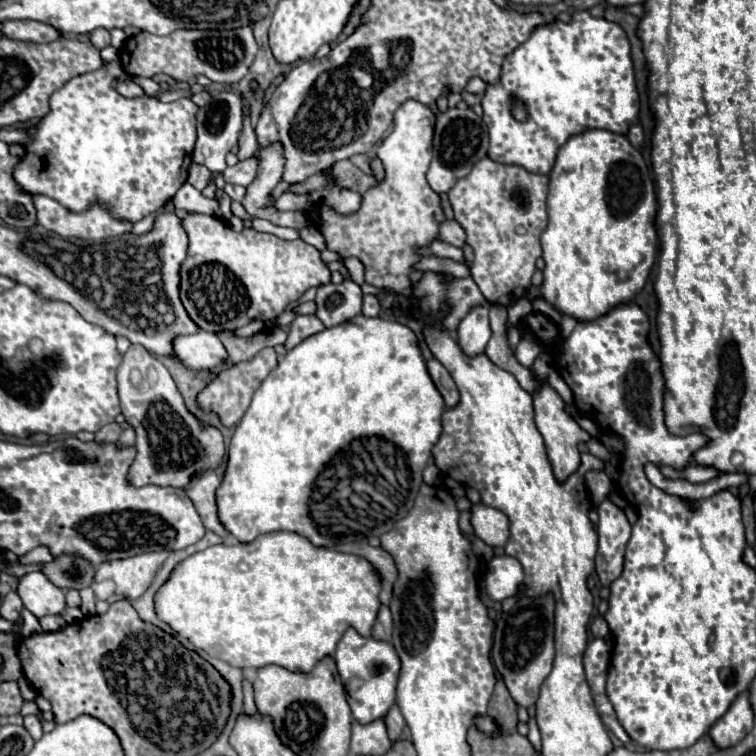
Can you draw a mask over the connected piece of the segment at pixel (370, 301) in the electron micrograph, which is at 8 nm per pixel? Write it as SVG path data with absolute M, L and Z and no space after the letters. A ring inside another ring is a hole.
M364 296L364 308L362 308L362 314L364 316L378 316L380 312L380 302L376 296Z

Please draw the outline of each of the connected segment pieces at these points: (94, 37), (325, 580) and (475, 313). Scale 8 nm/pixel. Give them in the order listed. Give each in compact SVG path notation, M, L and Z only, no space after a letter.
M98 28L98 30L90 32L90 42L92 42L98 50L104 48L104 46L108 46L108 44L110 44L110 34L108 34L108 30Z
M272 532L272 534L264 534L258 536L258 540L250 542L250 544L218 544L218 546L210 546L202 552L196 552L192 556L188 556L186 560L182 560L172 576L168 578L168 582L158 590L156 594L156 614L162 622L170 624L170 628L178 634L188 638L194 648L208 652L210 656L216 656L224 662L228 662L230 666L238 666L238 668L262 668L262 666L282 666L290 672L310 672L322 658L332 656L334 648L338 644L338 640L342 638L342 634L348 628L354 628L360 636L372 636L372 626L376 622L378 610L380 610L380 590L382 590L382 578L378 574L378 570L360 556L354 554L344 554L338 550L326 550L326 548L316 548L310 544L308 538L296 534L296 532Z
M478 304L474 306L458 324L458 342L460 348L464 350L464 354L468 356L476 356L480 352L484 352L488 338L490 338L490 304Z

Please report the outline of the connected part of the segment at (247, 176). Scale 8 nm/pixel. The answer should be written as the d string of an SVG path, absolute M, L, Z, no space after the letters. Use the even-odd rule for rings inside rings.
M256 156L252 158L246 158L246 160L240 160L236 166L230 166L222 172L224 180L230 182L230 184L240 184L240 186L246 186L254 180L256 176L256 170L258 170L258 160Z

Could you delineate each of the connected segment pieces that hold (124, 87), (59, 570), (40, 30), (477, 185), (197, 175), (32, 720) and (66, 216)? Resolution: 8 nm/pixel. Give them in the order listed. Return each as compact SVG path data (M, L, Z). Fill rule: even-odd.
M122 80L122 82L118 82L118 84L116 84L116 90L118 90L122 96L126 96L126 98L140 98L140 96L144 96L144 90L142 90L136 82L132 82L132 80Z
M76 556L54 558L54 562L46 564L46 568L42 572L58 588L64 588L64 590L86 588L92 584L92 578L94 578L94 568L90 568L90 564L86 564L86 560L76 558Z
M6 20L2 32L4 36L10 36L14 40L30 40L30 42L54 42L62 36L62 32L56 30L54 26L36 20Z
M482 158L472 172L448 192L456 222L466 230L466 242L474 250L472 278L490 304L510 306L530 286L536 260L542 256L540 234L548 226L546 214L548 176L532 174L522 166L500 164Z
M192 163L189 168L187 181L196 189L202 191L207 186L210 177L211 173L204 165Z
M24 716L24 728L34 736L34 740L42 738L42 722L38 716Z
M34 196L34 206L36 206L36 214L38 214L38 224L44 226L50 232L56 232L62 238L92 238L92 240L100 240L100 238L108 238L108 236L120 236L132 230L132 222L130 220L122 220L116 218L106 206L102 204L90 204L86 210L82 212L72 212L66 206L62 206L60 202L56 202L50 196Z

